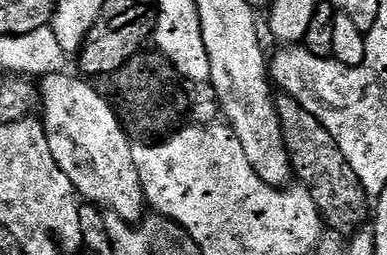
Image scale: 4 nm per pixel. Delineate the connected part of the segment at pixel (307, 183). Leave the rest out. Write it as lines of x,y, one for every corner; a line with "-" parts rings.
279,96
276,97
275,107
281,120
281,132
294,177
308,190
324,223
336,235
350,236
356,233
366,223
363,222
366,218
368,221
369,196
357,178
357,172
353,172
353,164
345,160
345,152
341,152
341,148
337,148
337,140
329,136
329,128
325,128
325,124
321,124
313,112
305,112
297,100

